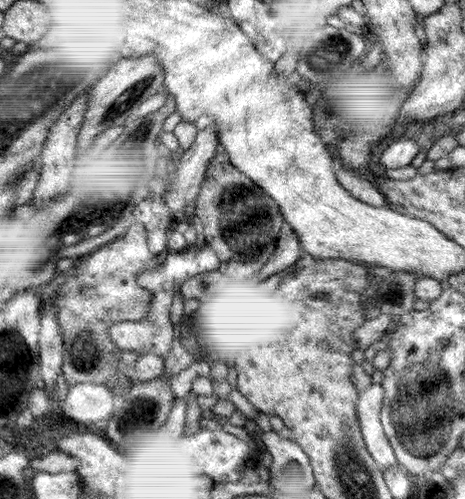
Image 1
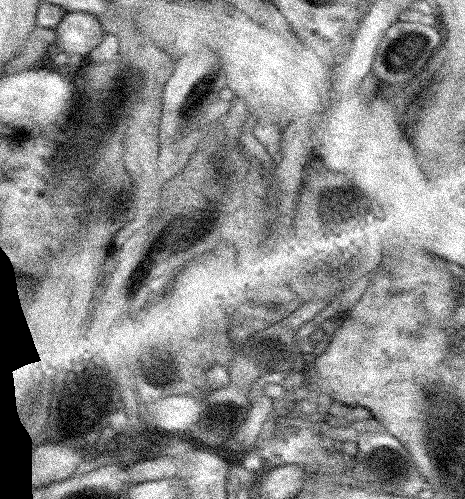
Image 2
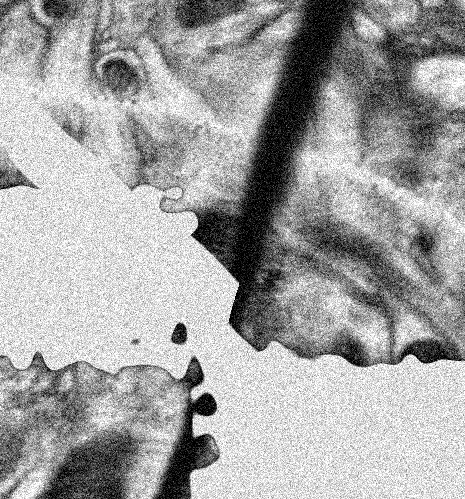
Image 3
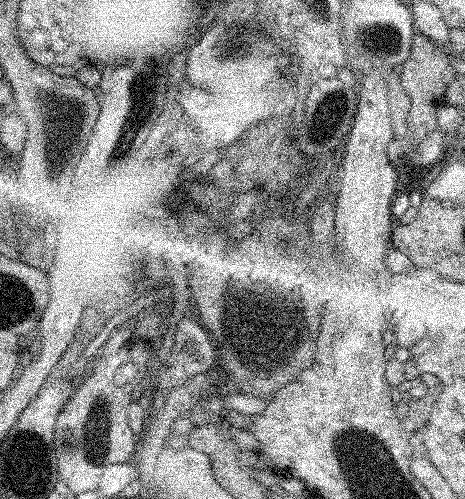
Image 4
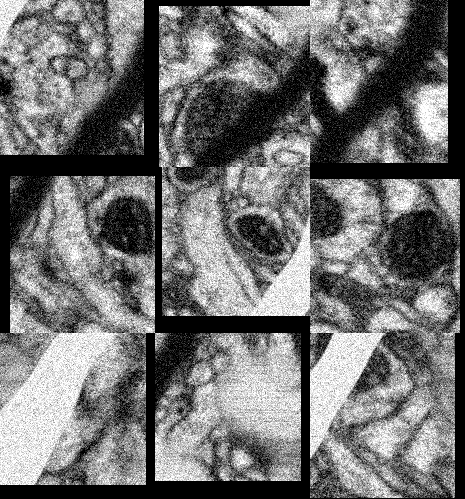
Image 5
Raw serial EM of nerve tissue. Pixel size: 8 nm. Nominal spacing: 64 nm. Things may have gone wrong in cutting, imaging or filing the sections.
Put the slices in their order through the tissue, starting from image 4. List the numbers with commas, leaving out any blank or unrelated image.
4, 5, 3, 2, 1

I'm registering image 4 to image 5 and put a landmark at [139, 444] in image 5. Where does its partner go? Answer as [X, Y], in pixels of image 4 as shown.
[332, 318]

